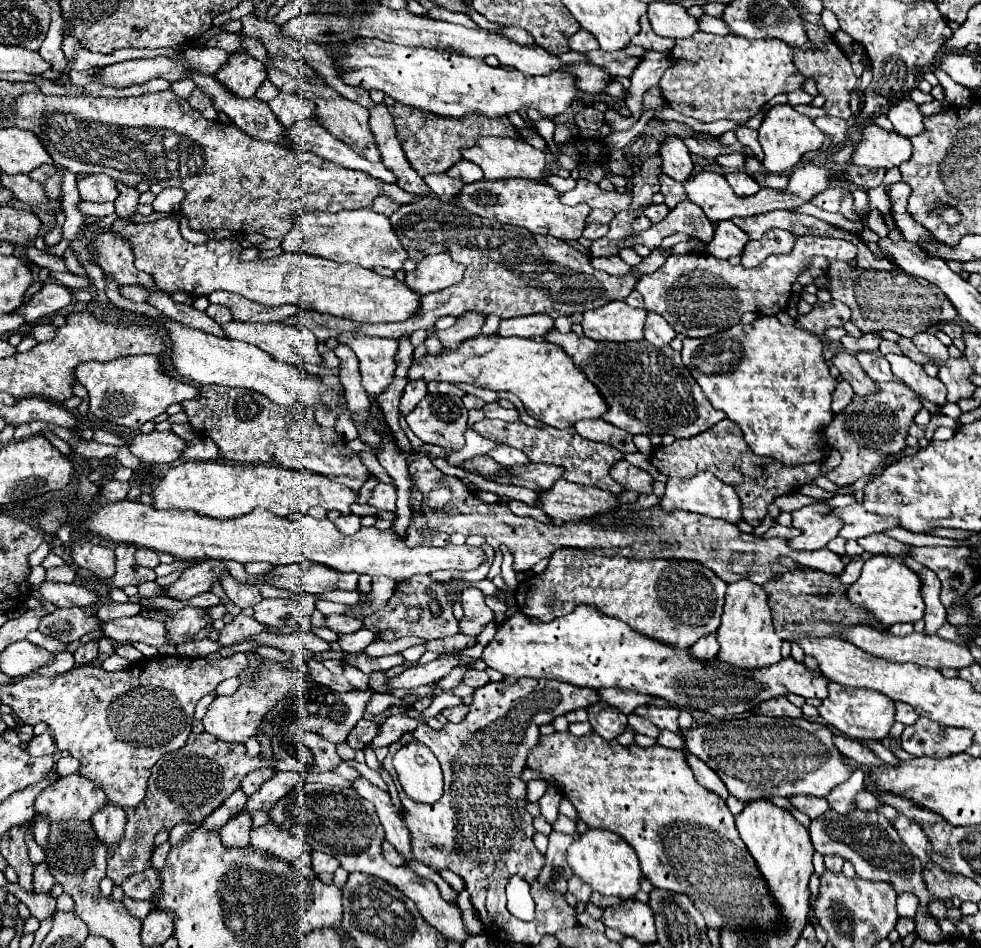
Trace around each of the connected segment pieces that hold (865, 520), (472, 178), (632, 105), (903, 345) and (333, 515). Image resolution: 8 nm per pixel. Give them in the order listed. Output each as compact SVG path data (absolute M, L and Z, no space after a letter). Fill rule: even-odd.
M860 502L846 508L834 508L834 516L844 520L840 536L846 540L858 540L862 536L874 532L886 532L900 526L898 520L886 520L884 516L874 516L872 512L866 512L866 508Z
M460 160L456 162L448 172L446 172L450 178L458 178L462 182L478 182L482 180L482 170L478 166L474 166L474 162L468 162L468 160Z
M654 50L646 52L646 56L640 60L638 68L634 70L634 76L630 78L632 80L632 84L628 88L630 96L625 99L632 117L620 118L619 122L616 122L616 118L608 118L608 111L605 113L605 121L613 132L628 130L638 121L643 111L644 92L650 86L656 86L660 82L666 68L672 66L670 58L672 58L670 52L654 52Z
M900 338L900 340L898 340L898 346L900 346L900 350L902 350L904 356L908 356L910 360L914 360L914 362L918 362L918 364L928 364L928 362L932 362L932 364L936 364L936 366L942 366L942 362L934 362L934 360L924 358L924 354L914 348L914 344L912 344L910 338Z
M330 510L330 512L328 512L328 518L330 518L342 532L346 532L346 534L354 534L354 532L358 532L358 528L360 528L360 516L356 516L356 514L344 516L344 514L336 512L336 510Z

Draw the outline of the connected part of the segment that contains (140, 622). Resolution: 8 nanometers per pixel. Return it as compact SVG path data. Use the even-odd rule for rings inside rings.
M132 616L132 618L118 618L102 624L104 636L116 640L116 642L146 642L154 648L160 648L164 644L170 644L166 638L166 626L162 622L144 618L144 616Z

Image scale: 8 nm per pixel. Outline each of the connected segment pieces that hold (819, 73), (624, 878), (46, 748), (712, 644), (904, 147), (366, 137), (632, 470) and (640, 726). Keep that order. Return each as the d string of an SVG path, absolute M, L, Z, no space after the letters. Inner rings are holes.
M804 20L804 26L806 26L806 32L810 36L810 40L814 42L814 48L810 52L802 52L802 50L796 50L796 66L798 70L806 76L806 78L816 78L818 82L818 92L826 98L826 104L824 104L824 110L830 114L830 116L838 116L842 120L852 120L852 110L850 110L850 94L856 90L856 82L858 78L854 76L852 68L850 68L850 60L844 56L844 52L838 48L838 44L832 40L830 32L826 28L820 28L820 26L814 26L810 22Z
M610 830L584 832L578 838L578 842L574 842L568 848L568 864L576 876L582 876L582 880L602 896L618 896L622 900L632 900L640 890L642 868L640 868L638 856L626 840L622 840Z
M50 732L34 736L28 744L28 754L32 754L32 756L46 756L46 754L54 754L54 752L56 752L56 744L54 744Z
M710 634L710 636L702 636L702 640L698 640L698 644L694 644L692 652L696 656L700 656L700 660L706 660L708 656L716 656L718 654L718 640L716 640L716 634Z
M868 124L860 132L860 142L852 154L852 164L864 168L892 168L908 160L910 154L912 144L906 136Z
M306 82L302 86L302 94L306 98L310 98L316 104L316 112L314 112L314 120L324 126L330 134L334 134L336 138L340 138L342 142L346 142L354 152L358 152L360 156L364 156L370 162L380 162L382 156L378 152L378 146L374 144L374 134L370 132L370 124L368 124L368 110L362 108L360 104L354 104L350 100L346 100L344 96L340 96L334 88L326 86L326 84L314 84L314 82Z
M618 460L618 464L614 464L610 468L610 476L616 482L620 482L626 490L636 490L640 494L650 494L652 492L654 478L648 472L644 472L642 468L636 468L626 460Z
M630 714L628 716L628 726L636 732L636 734L644 734L644 736L652 736L652 738L658 738L660 736L660 728L650 724L650 720L646 718L640 718L636 714Z

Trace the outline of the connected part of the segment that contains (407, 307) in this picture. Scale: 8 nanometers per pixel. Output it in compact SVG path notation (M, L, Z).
M174 214L142 224L118 218L112 222L108 232L124 236L130 242L136 268L150 274L156 286L166 294L186 292L196 298L210 296L214 290L228 290L264 306L310 304L316 312L370 324L404 322L408 316L418 312L420 304L418 294L404 282L396 278L384 278L374 270L366 270L356 264L338 264L312 254L288 252L266 260L254 258L250 262L242 262L242 246L238 240L214 238L210 234L204 244L192 244L182 238L178 218Z

